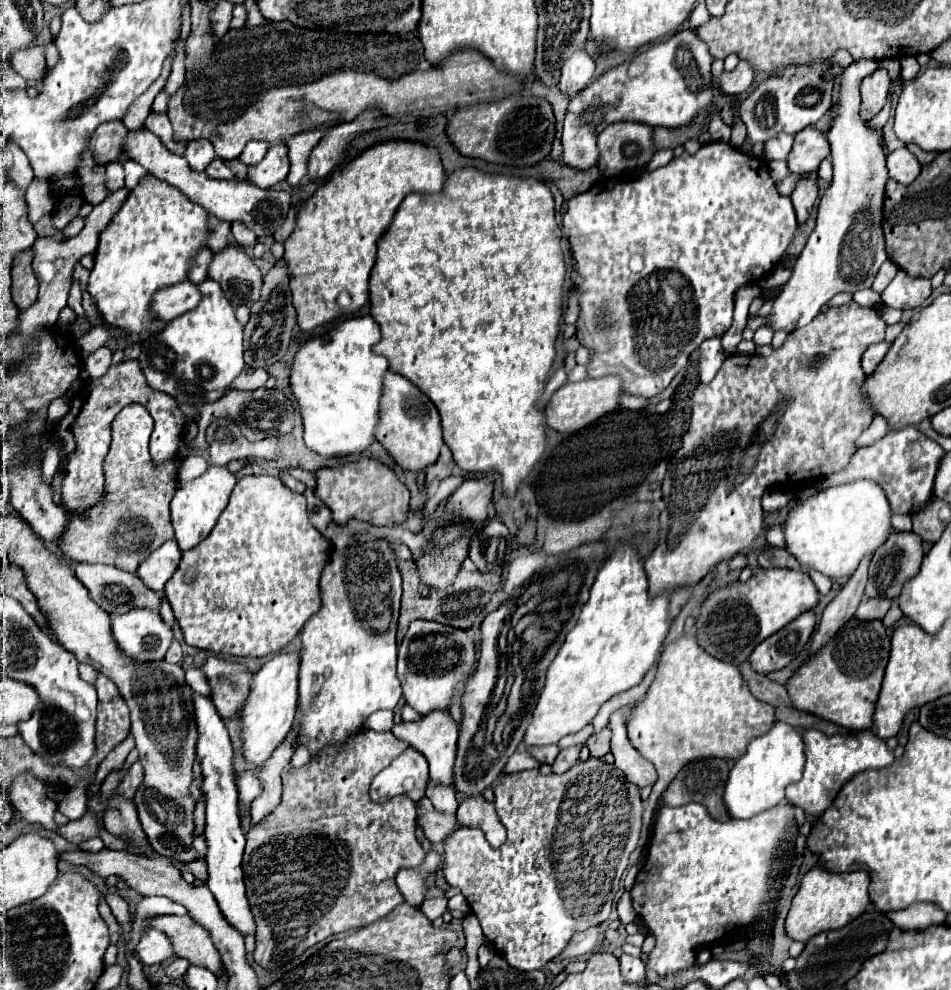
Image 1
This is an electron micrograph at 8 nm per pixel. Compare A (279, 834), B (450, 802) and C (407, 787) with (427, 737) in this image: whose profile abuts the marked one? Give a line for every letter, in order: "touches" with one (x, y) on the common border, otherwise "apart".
A: touches (399, 738)
B: touches (440, 785)
C: touches (425, 758)

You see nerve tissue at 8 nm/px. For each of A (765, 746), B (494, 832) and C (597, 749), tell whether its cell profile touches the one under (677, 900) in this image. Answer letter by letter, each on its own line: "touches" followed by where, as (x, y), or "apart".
A: touches (757, 814)
B: apart
C: apart

